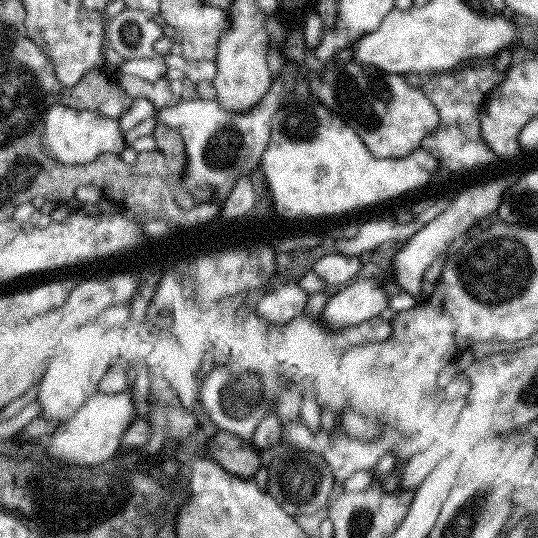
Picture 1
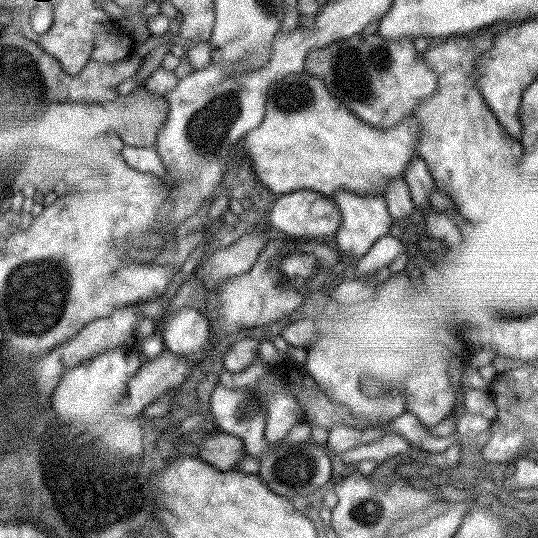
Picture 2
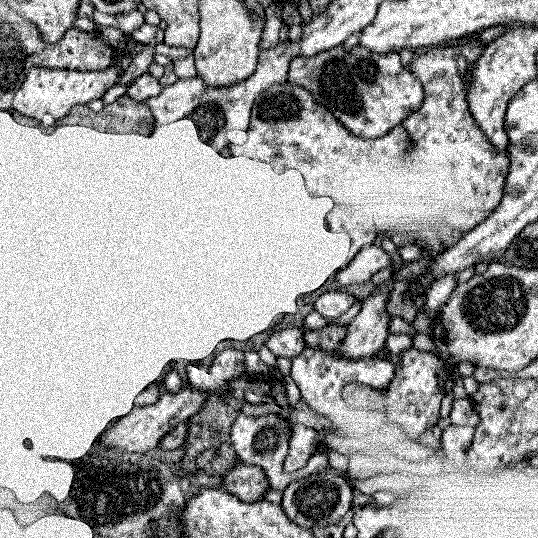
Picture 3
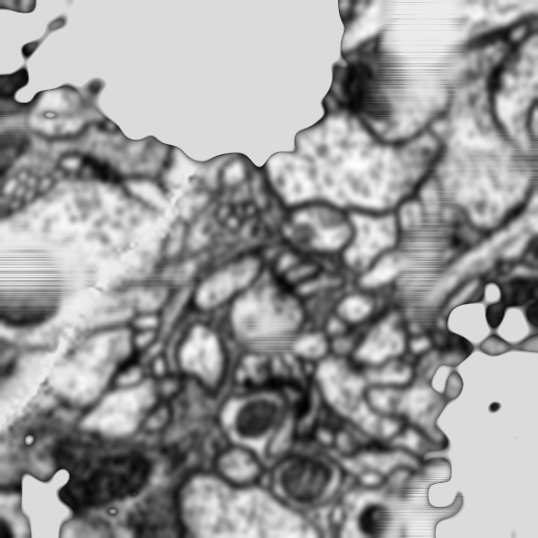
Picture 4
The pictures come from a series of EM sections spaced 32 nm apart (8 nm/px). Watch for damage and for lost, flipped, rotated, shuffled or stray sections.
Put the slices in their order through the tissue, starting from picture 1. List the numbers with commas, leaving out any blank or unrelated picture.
1, 4, 3, 2

